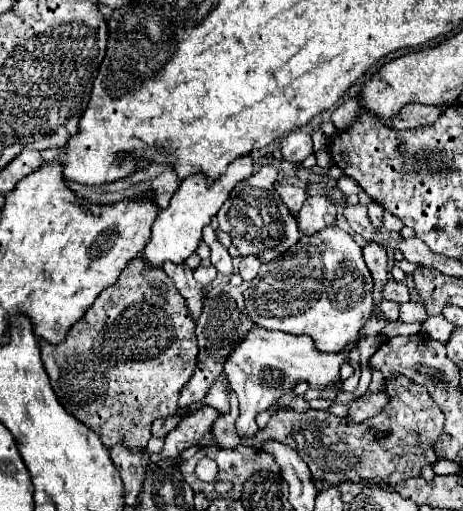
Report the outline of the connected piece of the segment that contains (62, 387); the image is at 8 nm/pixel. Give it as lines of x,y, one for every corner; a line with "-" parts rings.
136,257
120,273
120,279
100,293
84,319
70,329
64,343
52,345
44,339
40,341
42,363
62,407
92,429
102,439
104,447
112,449
114,445
124,445
138,453
144,451
152,437
150,423
158,417
176,413
178,391
186,385
186,379
190,379
196,367
198,341
194,329
196,323
190,319
186,301
176,291
174,281
164,273
164,269
150,271
150,267
142,265
142,259

